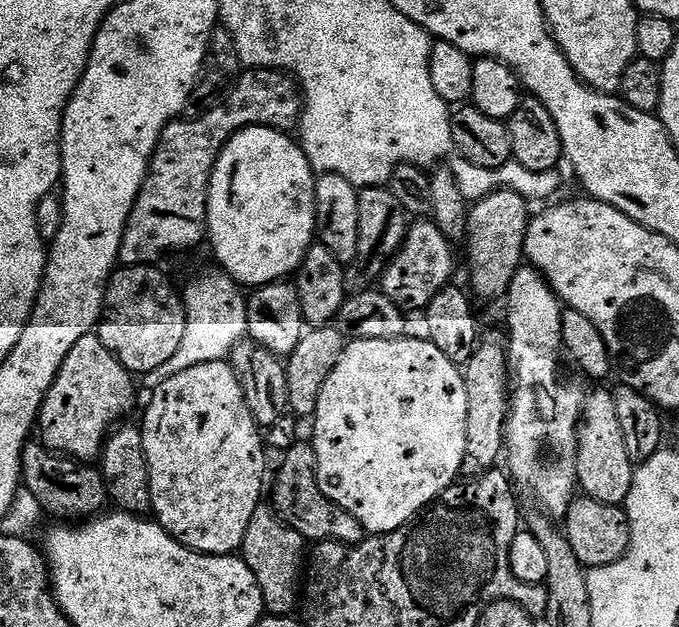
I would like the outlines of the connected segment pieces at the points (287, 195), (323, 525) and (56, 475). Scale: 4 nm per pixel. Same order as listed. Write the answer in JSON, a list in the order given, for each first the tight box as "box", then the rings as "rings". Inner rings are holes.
[{"box":[206,126,318,286],"rings":[[[244,126],[233,131],[223,141],[208,178],[206,232],[210,240],[212,236],[217,258],[224,263],[221,264],[223,271],[244,286],[280,282],[291,277],[288,276],[291,272],[299,273],[314,243],[314,229],[318,224],[318,212],[314,207],[314,169],[303,147],[288,135],[287,131],[267,126]]]},{"box":[271,442,362,542],"rings":[[[310,442],[296,444],[292,449],[289,447],[282,457],[284,457],[284,461],[281,462],[280,473],[276,476],[276,489],[272,492],[273,502],[271,501],[280,519],[290,525],[299,536],[303,536],[305,541],[308,542],[319,542],[322,540],[355,541],[362,532],[360,525],[357,524],[353,516],[344,512],[333,500],[326,498],[326,494],[322,494],[322,490],[318,486],[318,482],[316,481],[316,451],[314,450],[314,446]]]},{"box":[21,440,110,518],"rings":[[[35,440],[29,441],[28,444],[26,444],[24,447],[23,462],[21,464],[22,480],[23,480],[23,483],[27,486],[27,488],[29,488],[29,490],[31,490],[40,500],[40,505],[43,508],[43,511],[48,514],[50,514],[50,512],[53,512],[53,514],[56,516],[88,516],[84,518],[92,518],[92,517],[95,517],[97,514],[103,513],[105,511],[104,503],[107,502],[108,491],[110,491],[109,485],[105,483],[103,479],[100,479],[100,478],[97,478],[97,480],[83,480],[82,477],[75,476],[75,474],[72,473],[71,466],[68,464],[63,464],[63,462],[60,460],[63,460],[63,459],[57,458],[55,455],[52,455],[48,446],[44,445],[43,443],[40,443],[39,441],[37,441],[37,443],[35,442]]]}]

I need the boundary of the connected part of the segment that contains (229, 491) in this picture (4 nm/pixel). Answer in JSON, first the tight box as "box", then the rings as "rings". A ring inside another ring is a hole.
{"box":[142,360,266,556],"rings":[[[215,360],[184,368],[172,384],[164,400],[156,400],[149,406],[142,423],[150,508],[156,511],[158,523],[179,544],[208,556],[227,556],[243,545],[250,518],[261,503],[260,475],[264,472],[263,452],[266,451],[262,432],[247,408],[242,386],[228,362]]]}

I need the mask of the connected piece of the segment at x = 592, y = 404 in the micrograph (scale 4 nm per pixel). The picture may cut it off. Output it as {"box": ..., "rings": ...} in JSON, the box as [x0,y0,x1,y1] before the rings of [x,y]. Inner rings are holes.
{"box":[578,391,634,510],"rings":[[[611,391],[596,392],[587,397],[582,413],[582,423],[578,428],[580,453],[578,462],[578,484],[587,499],[611,510],[627,505],[632,489],[634,463],[628,457],[629,445],[624,432],[618,426],[618,414],[614,414]],[[625,444],[625,445],[624,445]]]}

